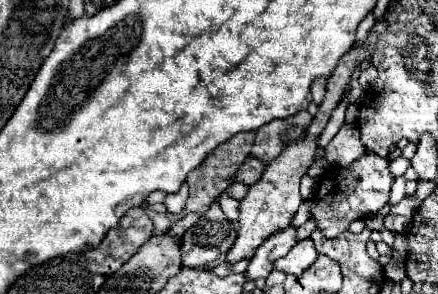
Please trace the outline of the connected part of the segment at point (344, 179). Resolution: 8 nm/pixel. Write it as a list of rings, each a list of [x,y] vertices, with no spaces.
[[[365,152],[349,166],[329,166],[321,180],[317,182],[317,190],[313,196],[313,206],[309,216],[315,220],[315,228],[325,238],[337,238],[339,232],[345,232],[353,220],[365,218],[369,214],[377,214],[389,200],[393,176],[389,172],[389,160]]]

